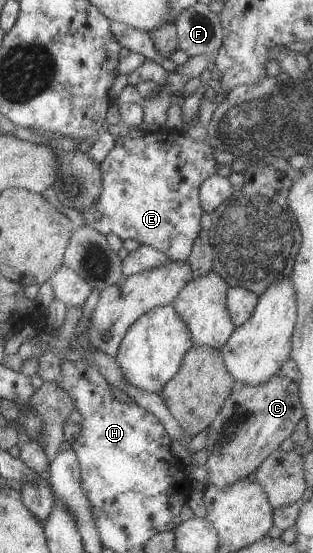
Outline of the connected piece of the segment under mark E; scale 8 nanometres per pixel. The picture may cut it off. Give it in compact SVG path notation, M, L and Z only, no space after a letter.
M161 130L144 132L135 138L119 138L113 148L98 164L101 172L101 187L98 200L88 208L81 208L84 225L101 235L113 233L122 241L134 239L139 245L150 245L164 253L169 260L186 262L191 246L199 233L199 217L203 213L198 196L199 184L218 169L211 146L204 141L195 141L183 131Z

